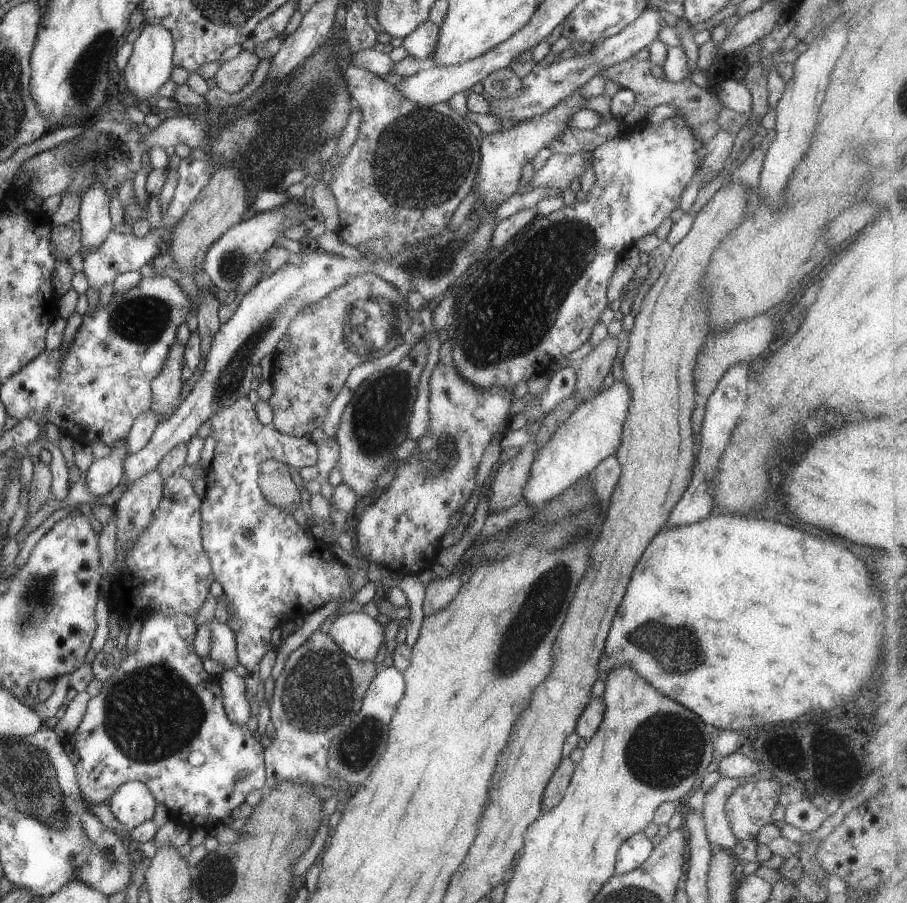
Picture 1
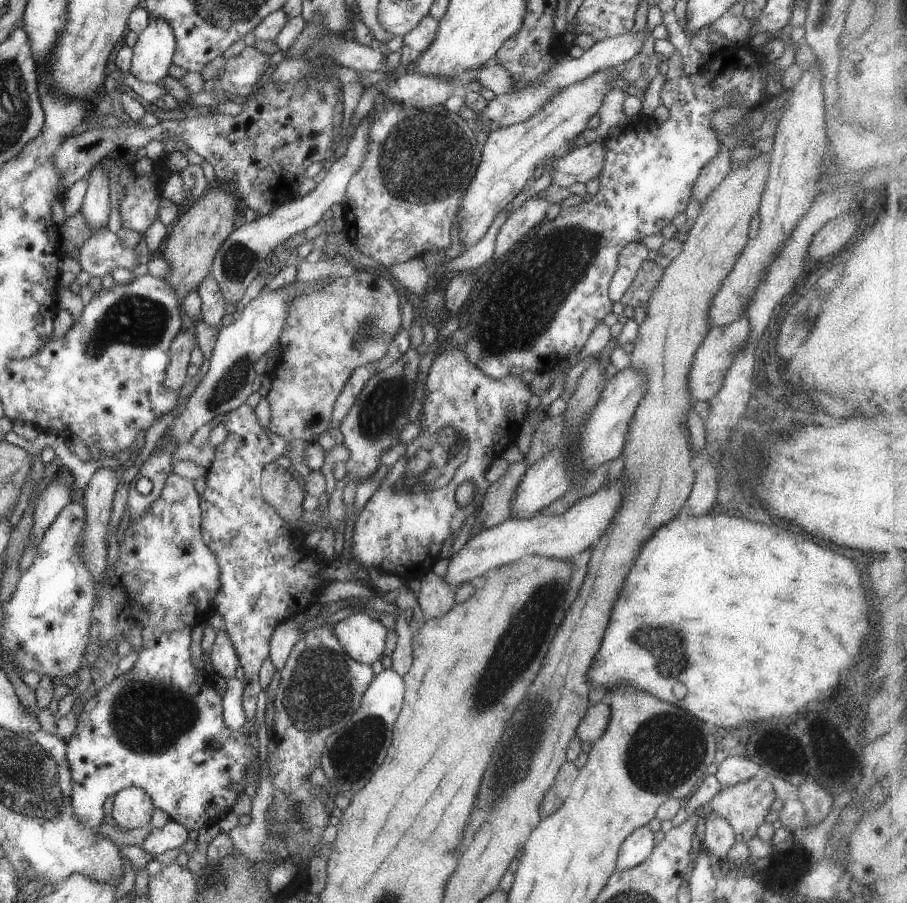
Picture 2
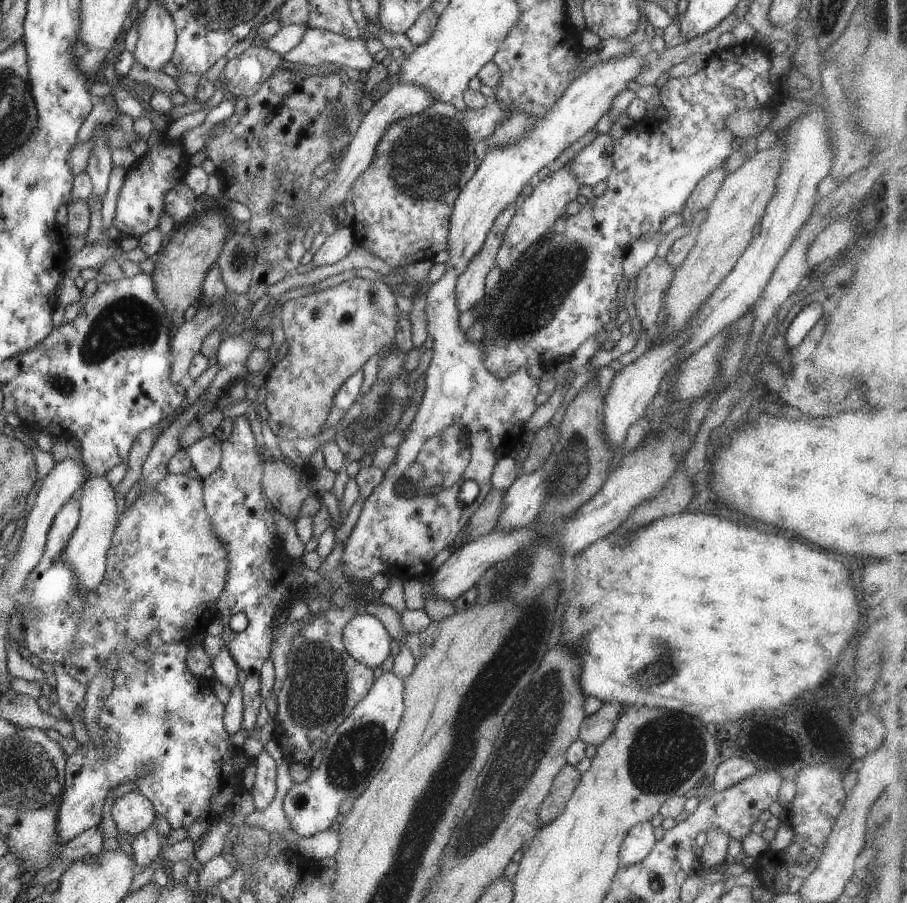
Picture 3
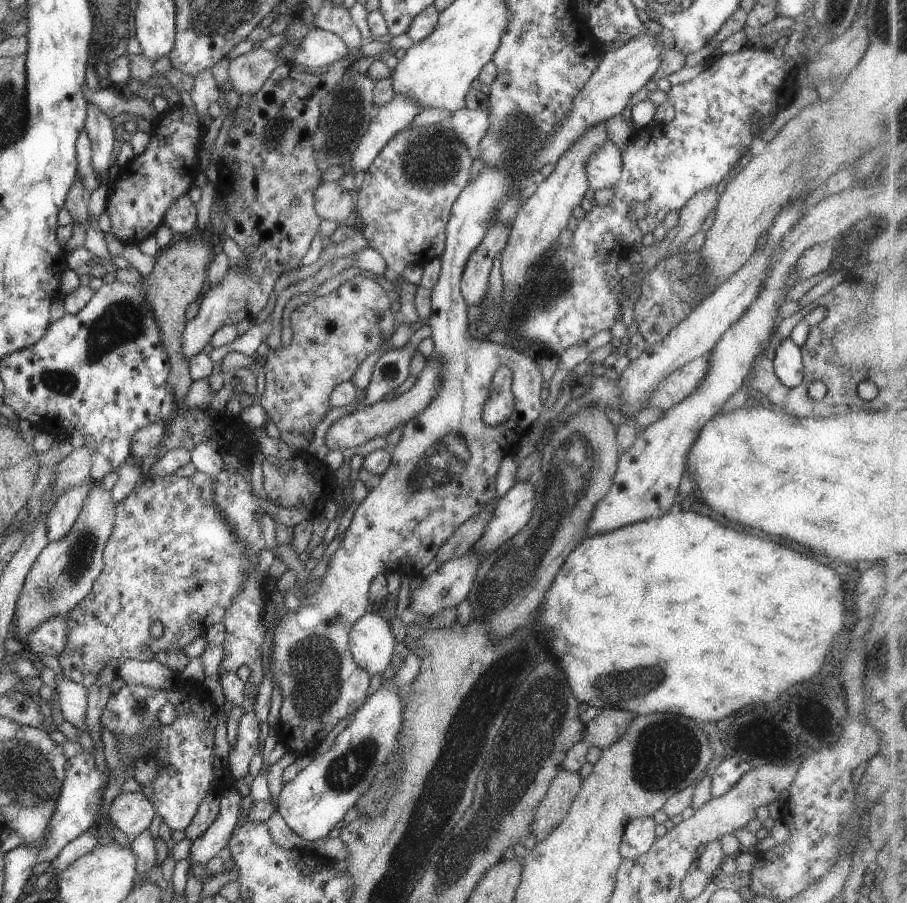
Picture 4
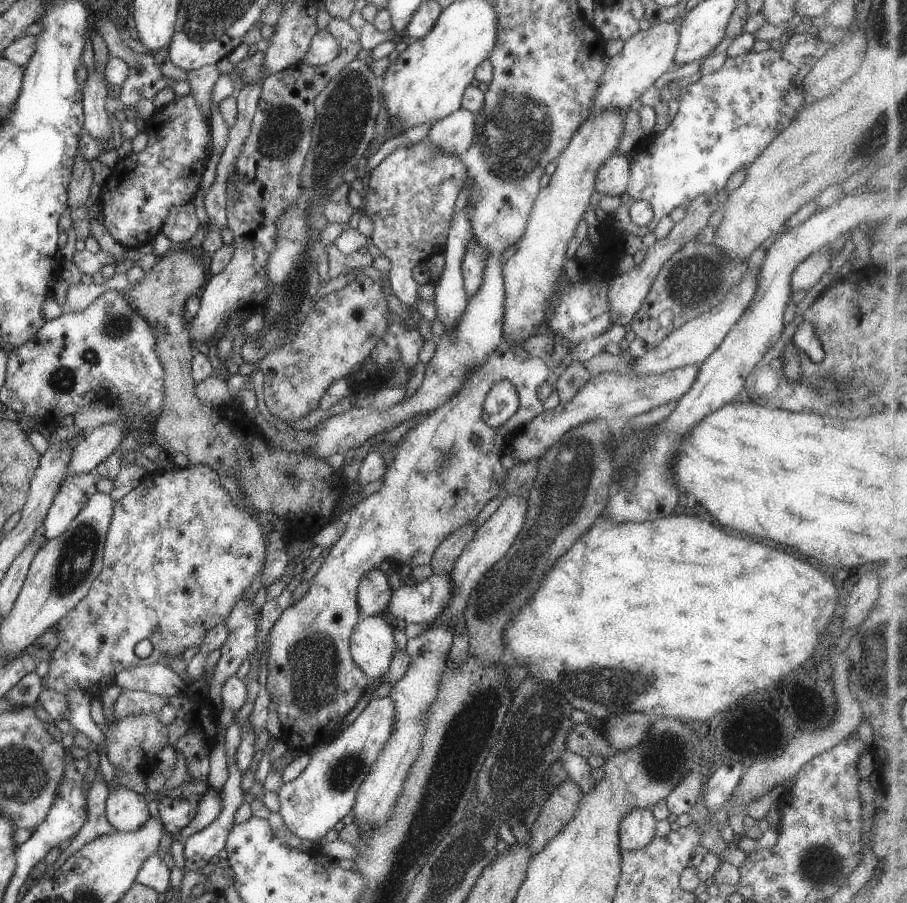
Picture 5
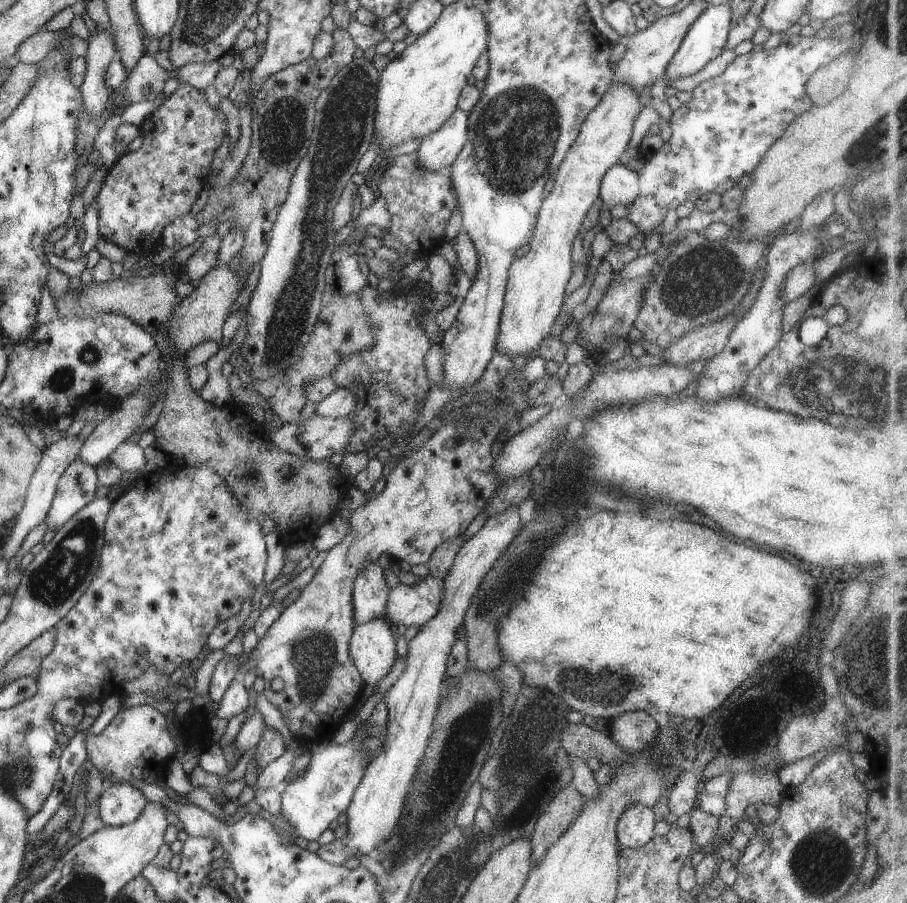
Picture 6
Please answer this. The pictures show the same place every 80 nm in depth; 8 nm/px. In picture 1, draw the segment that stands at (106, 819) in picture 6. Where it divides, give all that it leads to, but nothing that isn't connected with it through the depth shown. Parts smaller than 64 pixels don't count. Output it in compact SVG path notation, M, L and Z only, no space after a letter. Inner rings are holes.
M125 782L111 794L109 808L111 814L123 827L131 830L150 820L153 816L156 800L145 784L141 782Z

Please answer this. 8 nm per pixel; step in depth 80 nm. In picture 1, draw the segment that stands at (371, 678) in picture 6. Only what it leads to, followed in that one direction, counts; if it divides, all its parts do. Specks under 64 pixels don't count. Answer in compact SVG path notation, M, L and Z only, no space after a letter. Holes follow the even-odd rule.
M351 611L335 618L327 634L346 655L358 661L369 661L384 642L383 629L362 611Z

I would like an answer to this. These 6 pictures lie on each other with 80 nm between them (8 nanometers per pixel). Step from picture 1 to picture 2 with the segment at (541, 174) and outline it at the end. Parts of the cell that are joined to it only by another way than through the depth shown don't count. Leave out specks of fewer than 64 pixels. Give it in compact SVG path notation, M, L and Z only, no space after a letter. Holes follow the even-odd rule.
M593 141L577 147L554 162L551 184L567 188L571 184L585 184L601 172L604 163L602 141Z

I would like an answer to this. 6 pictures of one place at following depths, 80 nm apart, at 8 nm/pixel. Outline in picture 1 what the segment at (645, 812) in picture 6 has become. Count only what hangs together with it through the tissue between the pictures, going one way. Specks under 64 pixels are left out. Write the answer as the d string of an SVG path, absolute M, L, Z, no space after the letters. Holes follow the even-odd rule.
M644 831L632 834L619 846L615 858L615 874L625 874L637 868L651 854L652 847Z

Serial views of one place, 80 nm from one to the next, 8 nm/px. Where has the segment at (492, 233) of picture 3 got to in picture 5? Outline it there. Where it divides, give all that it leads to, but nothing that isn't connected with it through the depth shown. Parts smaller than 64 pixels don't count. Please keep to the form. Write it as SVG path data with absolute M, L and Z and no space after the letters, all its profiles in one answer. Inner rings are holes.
M471 239L465 245L460 273L463 279L464 291L472 295L476 288L479 288L483 276L484 258L487 256L486 251L479 243Z

